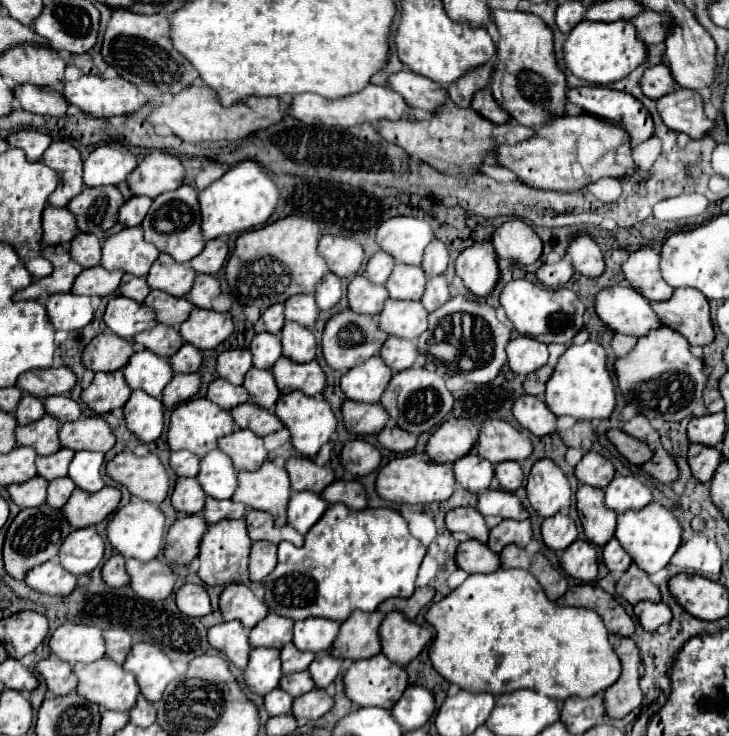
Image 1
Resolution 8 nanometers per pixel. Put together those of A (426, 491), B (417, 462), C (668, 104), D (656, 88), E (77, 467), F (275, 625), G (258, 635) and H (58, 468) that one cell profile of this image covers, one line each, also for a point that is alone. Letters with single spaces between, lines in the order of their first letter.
A B
C
D
E
F G
H

